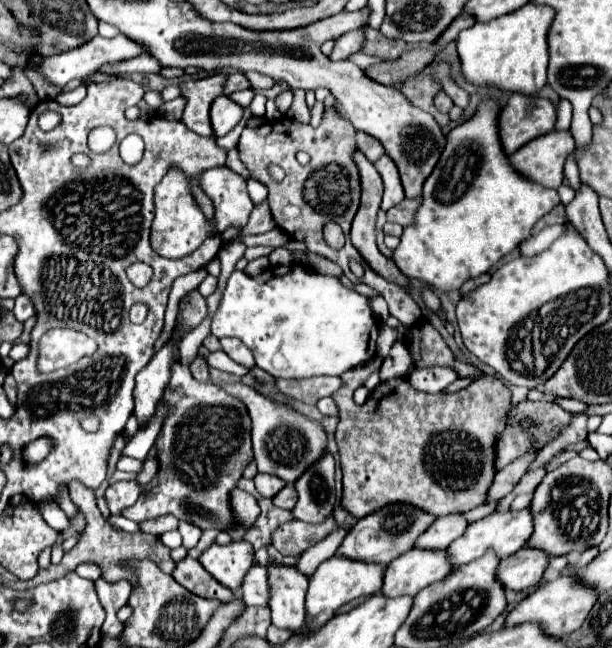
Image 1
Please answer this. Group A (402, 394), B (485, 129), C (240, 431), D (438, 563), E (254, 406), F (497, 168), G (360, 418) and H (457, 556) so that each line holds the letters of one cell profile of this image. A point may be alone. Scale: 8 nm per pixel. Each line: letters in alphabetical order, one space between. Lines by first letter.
A G
B F
C
D
E
H

